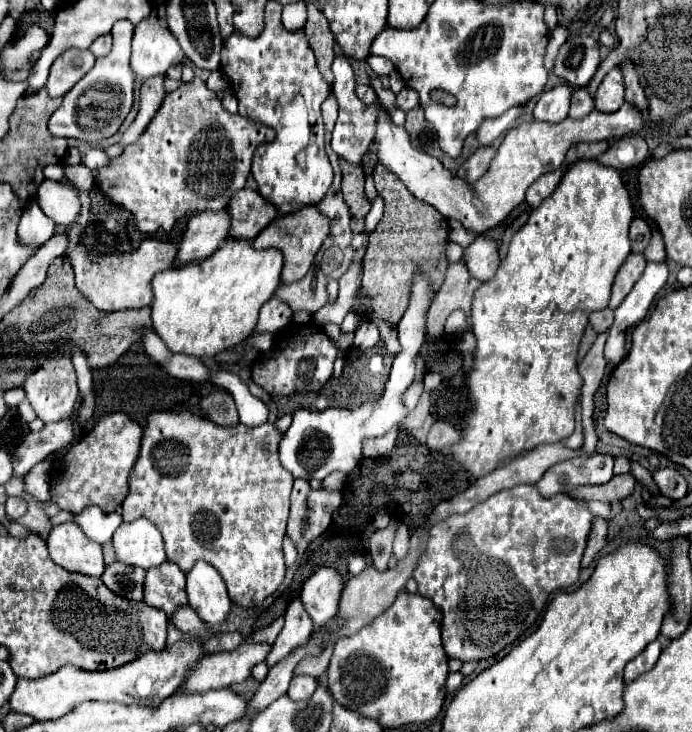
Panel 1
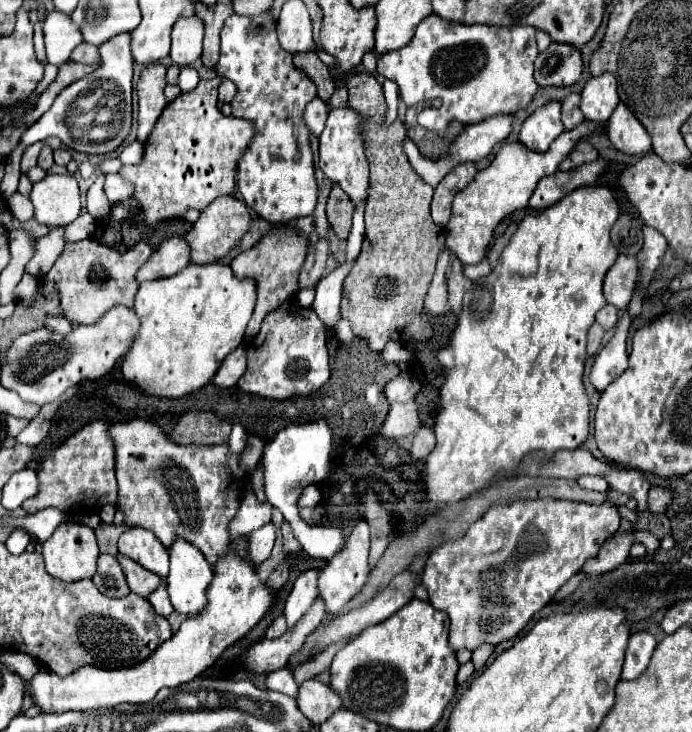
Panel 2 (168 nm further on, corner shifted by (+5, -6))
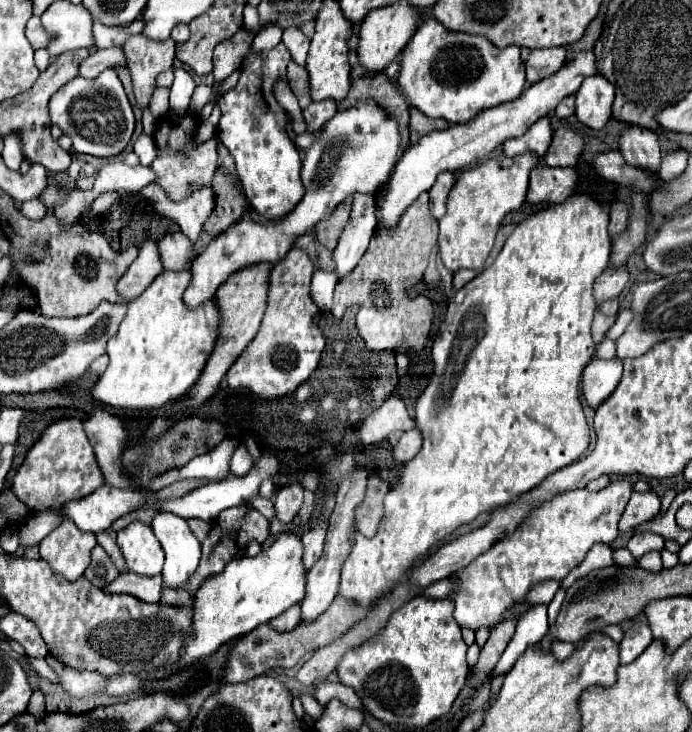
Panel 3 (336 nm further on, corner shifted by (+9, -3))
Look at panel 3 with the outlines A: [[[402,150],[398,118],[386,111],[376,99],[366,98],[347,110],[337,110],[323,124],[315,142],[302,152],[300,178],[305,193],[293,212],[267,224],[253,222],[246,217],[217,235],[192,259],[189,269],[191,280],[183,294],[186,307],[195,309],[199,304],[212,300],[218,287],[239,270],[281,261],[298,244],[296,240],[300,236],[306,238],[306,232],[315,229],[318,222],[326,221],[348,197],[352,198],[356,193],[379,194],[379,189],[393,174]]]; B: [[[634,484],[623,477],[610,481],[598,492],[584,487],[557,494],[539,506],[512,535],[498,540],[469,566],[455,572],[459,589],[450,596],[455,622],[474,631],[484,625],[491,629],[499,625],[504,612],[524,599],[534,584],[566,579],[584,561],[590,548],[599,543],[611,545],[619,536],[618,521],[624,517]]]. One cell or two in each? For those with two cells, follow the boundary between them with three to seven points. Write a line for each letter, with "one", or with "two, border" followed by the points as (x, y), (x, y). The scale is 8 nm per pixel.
A: one
B: one

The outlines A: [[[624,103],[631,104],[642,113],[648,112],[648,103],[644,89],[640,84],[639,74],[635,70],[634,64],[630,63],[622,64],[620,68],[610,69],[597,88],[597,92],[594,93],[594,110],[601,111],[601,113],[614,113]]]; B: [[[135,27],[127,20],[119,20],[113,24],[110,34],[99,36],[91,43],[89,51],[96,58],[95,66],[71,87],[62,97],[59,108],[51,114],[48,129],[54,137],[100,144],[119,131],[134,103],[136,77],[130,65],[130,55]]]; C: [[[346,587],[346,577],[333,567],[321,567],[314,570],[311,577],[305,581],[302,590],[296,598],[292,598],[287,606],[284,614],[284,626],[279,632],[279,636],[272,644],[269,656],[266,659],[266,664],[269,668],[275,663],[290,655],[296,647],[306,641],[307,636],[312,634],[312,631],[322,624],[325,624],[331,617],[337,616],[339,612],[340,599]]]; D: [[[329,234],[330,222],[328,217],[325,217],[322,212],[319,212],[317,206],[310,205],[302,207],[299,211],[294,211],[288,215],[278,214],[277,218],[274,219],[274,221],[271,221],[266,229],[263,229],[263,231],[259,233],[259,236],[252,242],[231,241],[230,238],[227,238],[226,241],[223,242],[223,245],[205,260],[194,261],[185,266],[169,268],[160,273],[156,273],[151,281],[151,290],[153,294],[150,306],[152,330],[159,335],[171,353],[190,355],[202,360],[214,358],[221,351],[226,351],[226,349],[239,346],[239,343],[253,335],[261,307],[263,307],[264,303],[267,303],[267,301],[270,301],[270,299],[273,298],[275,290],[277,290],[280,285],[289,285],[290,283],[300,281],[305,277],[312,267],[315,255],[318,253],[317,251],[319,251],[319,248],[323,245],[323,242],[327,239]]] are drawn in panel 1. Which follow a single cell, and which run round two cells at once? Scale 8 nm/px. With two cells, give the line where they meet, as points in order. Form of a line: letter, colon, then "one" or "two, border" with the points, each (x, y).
A: two, border (620, 68), (624, 86), (624, 102)
B: two, border (110, 33), (111, 48), (109, 52), (105, 56), (96, 58)
C: two, border (299, 595), (304, 610), (316, 627)
D: two, border (252, 242), (256, 249), (274, 247), (280, 252), (280, 284)

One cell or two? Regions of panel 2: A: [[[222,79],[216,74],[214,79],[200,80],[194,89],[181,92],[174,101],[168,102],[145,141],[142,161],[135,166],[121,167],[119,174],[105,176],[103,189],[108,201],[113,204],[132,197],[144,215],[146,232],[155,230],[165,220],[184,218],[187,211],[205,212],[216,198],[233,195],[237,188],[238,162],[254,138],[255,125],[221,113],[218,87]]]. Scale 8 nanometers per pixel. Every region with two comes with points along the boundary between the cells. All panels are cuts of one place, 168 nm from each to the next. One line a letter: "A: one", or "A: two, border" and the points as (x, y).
A: two, border (118, 174), (131, 184), (131, 196)

